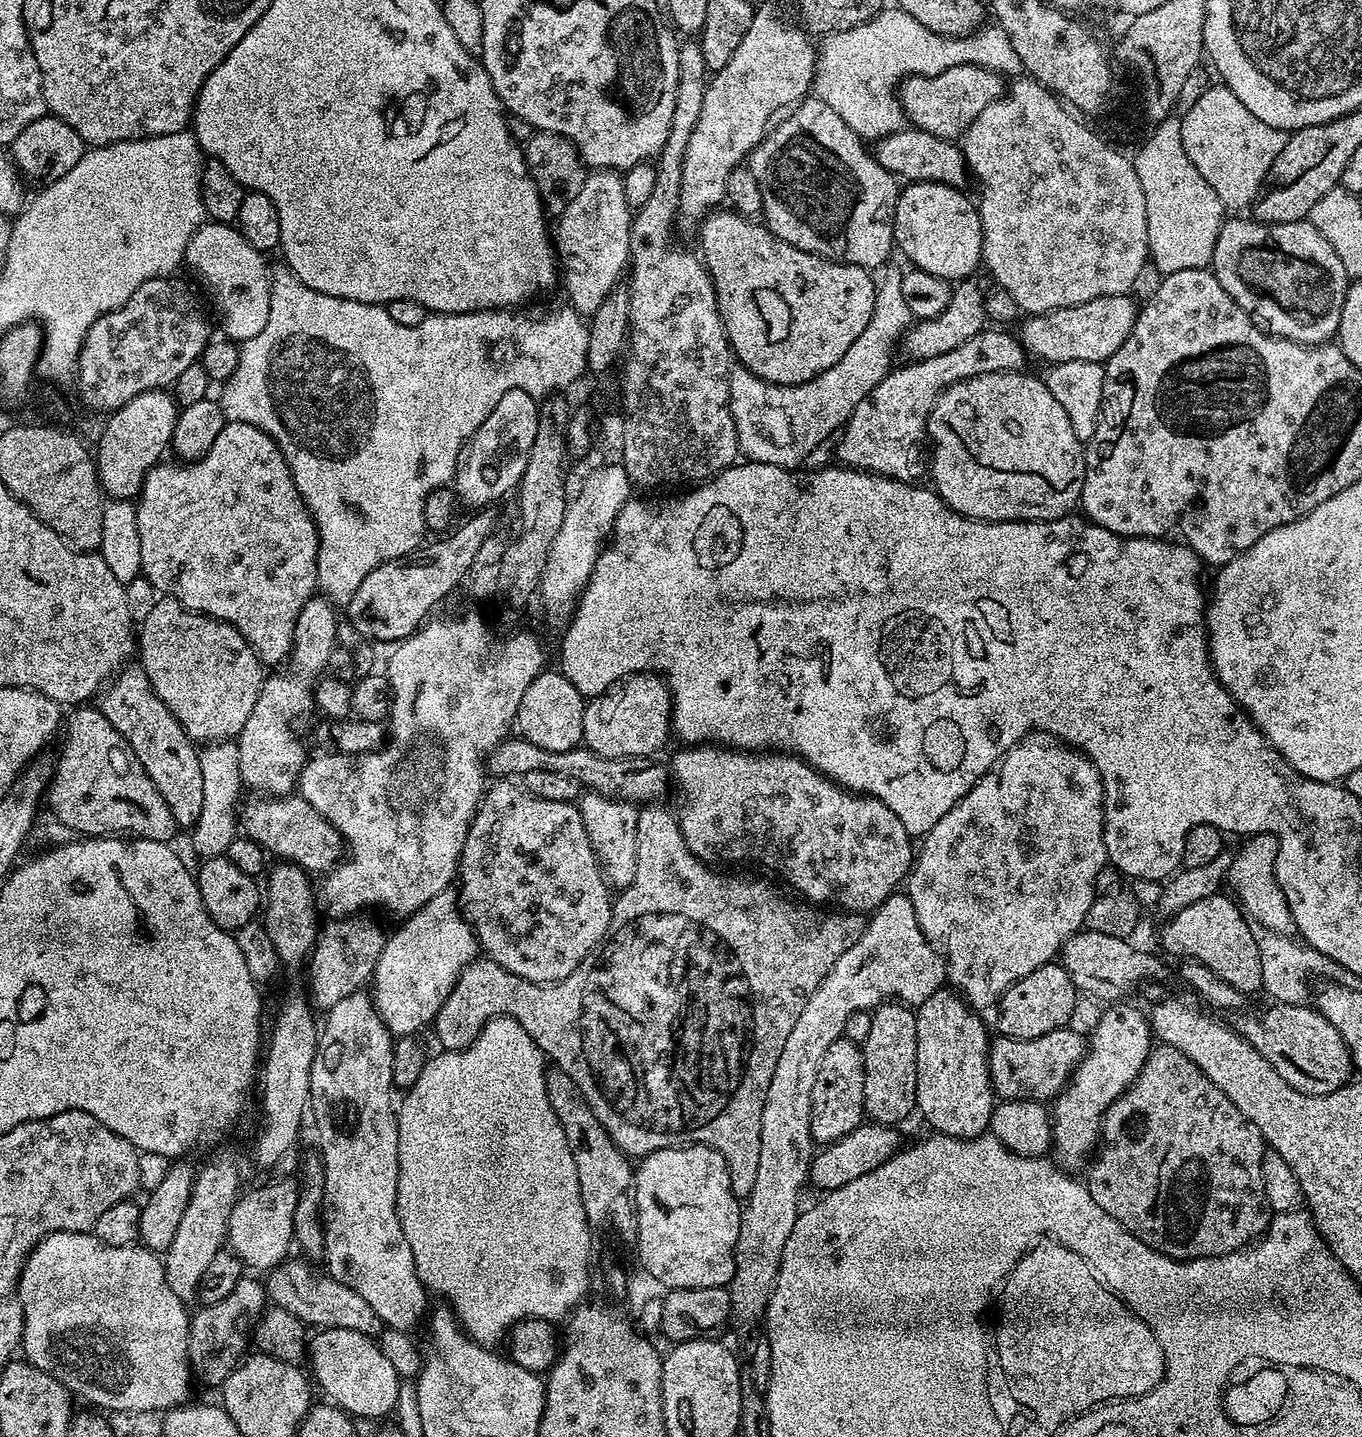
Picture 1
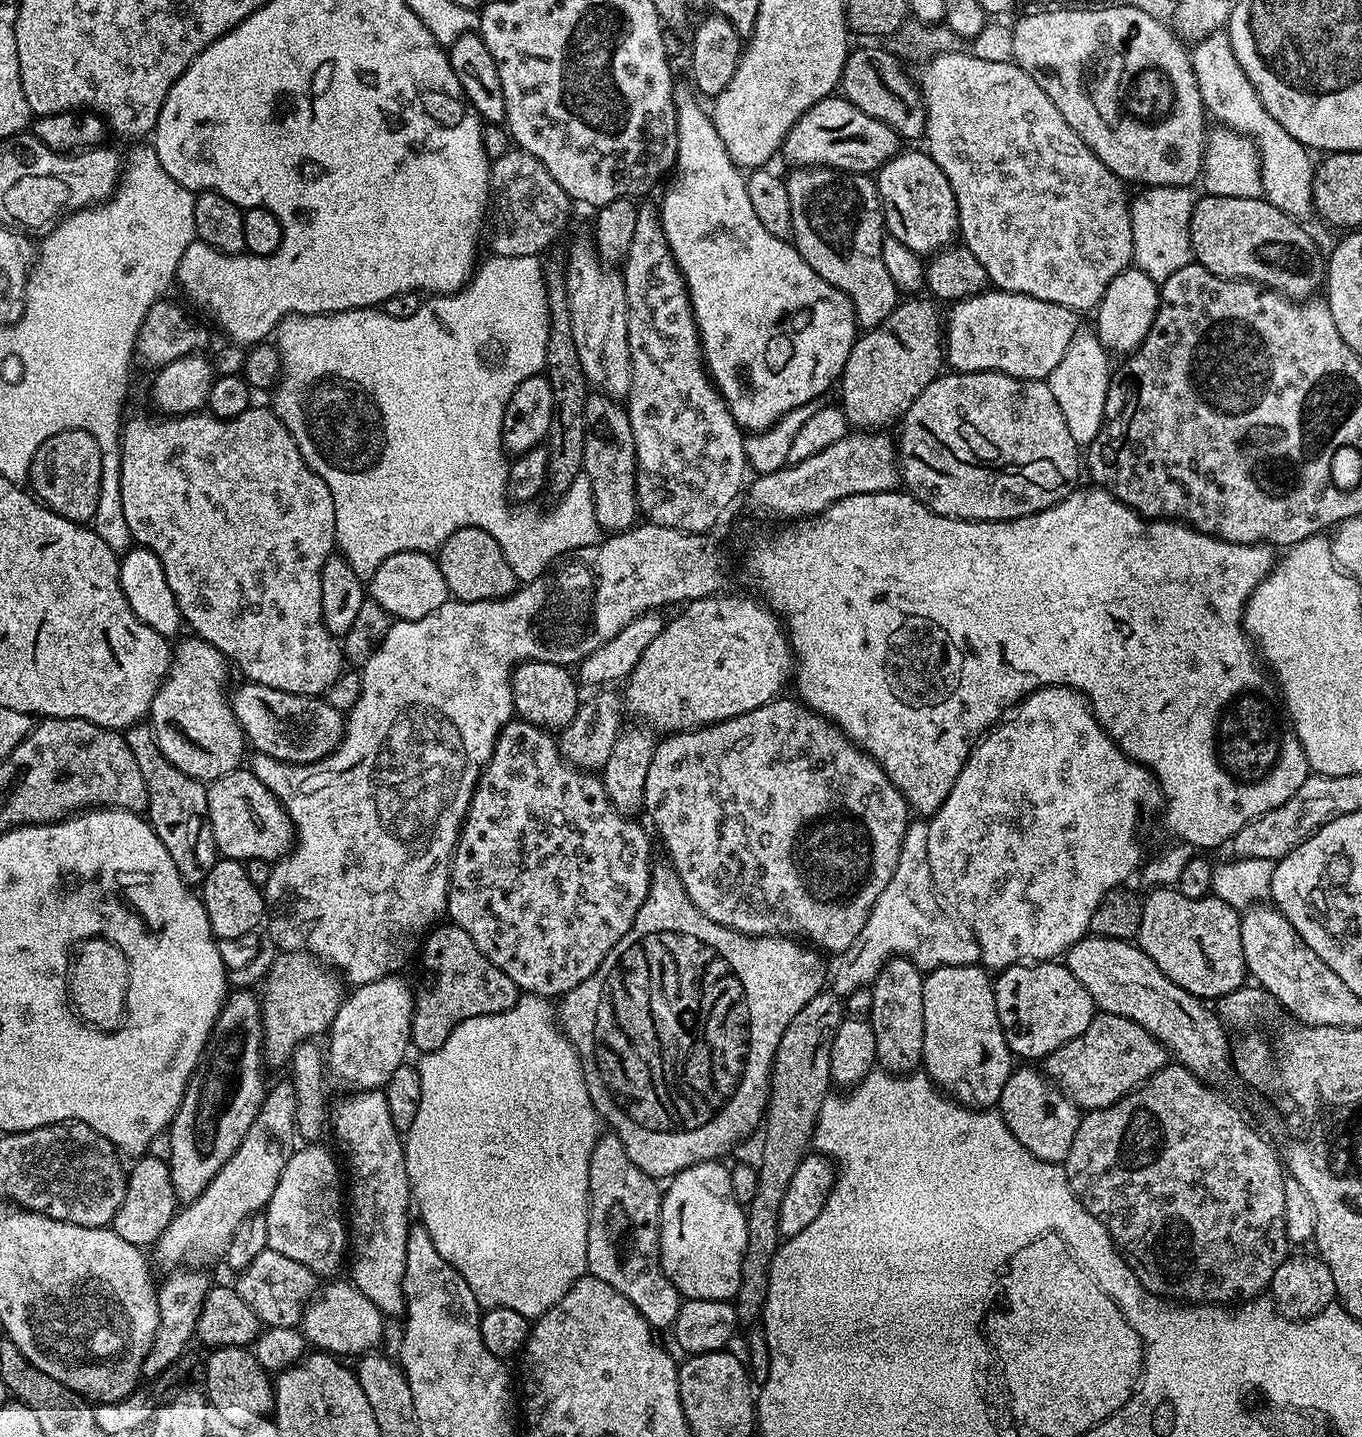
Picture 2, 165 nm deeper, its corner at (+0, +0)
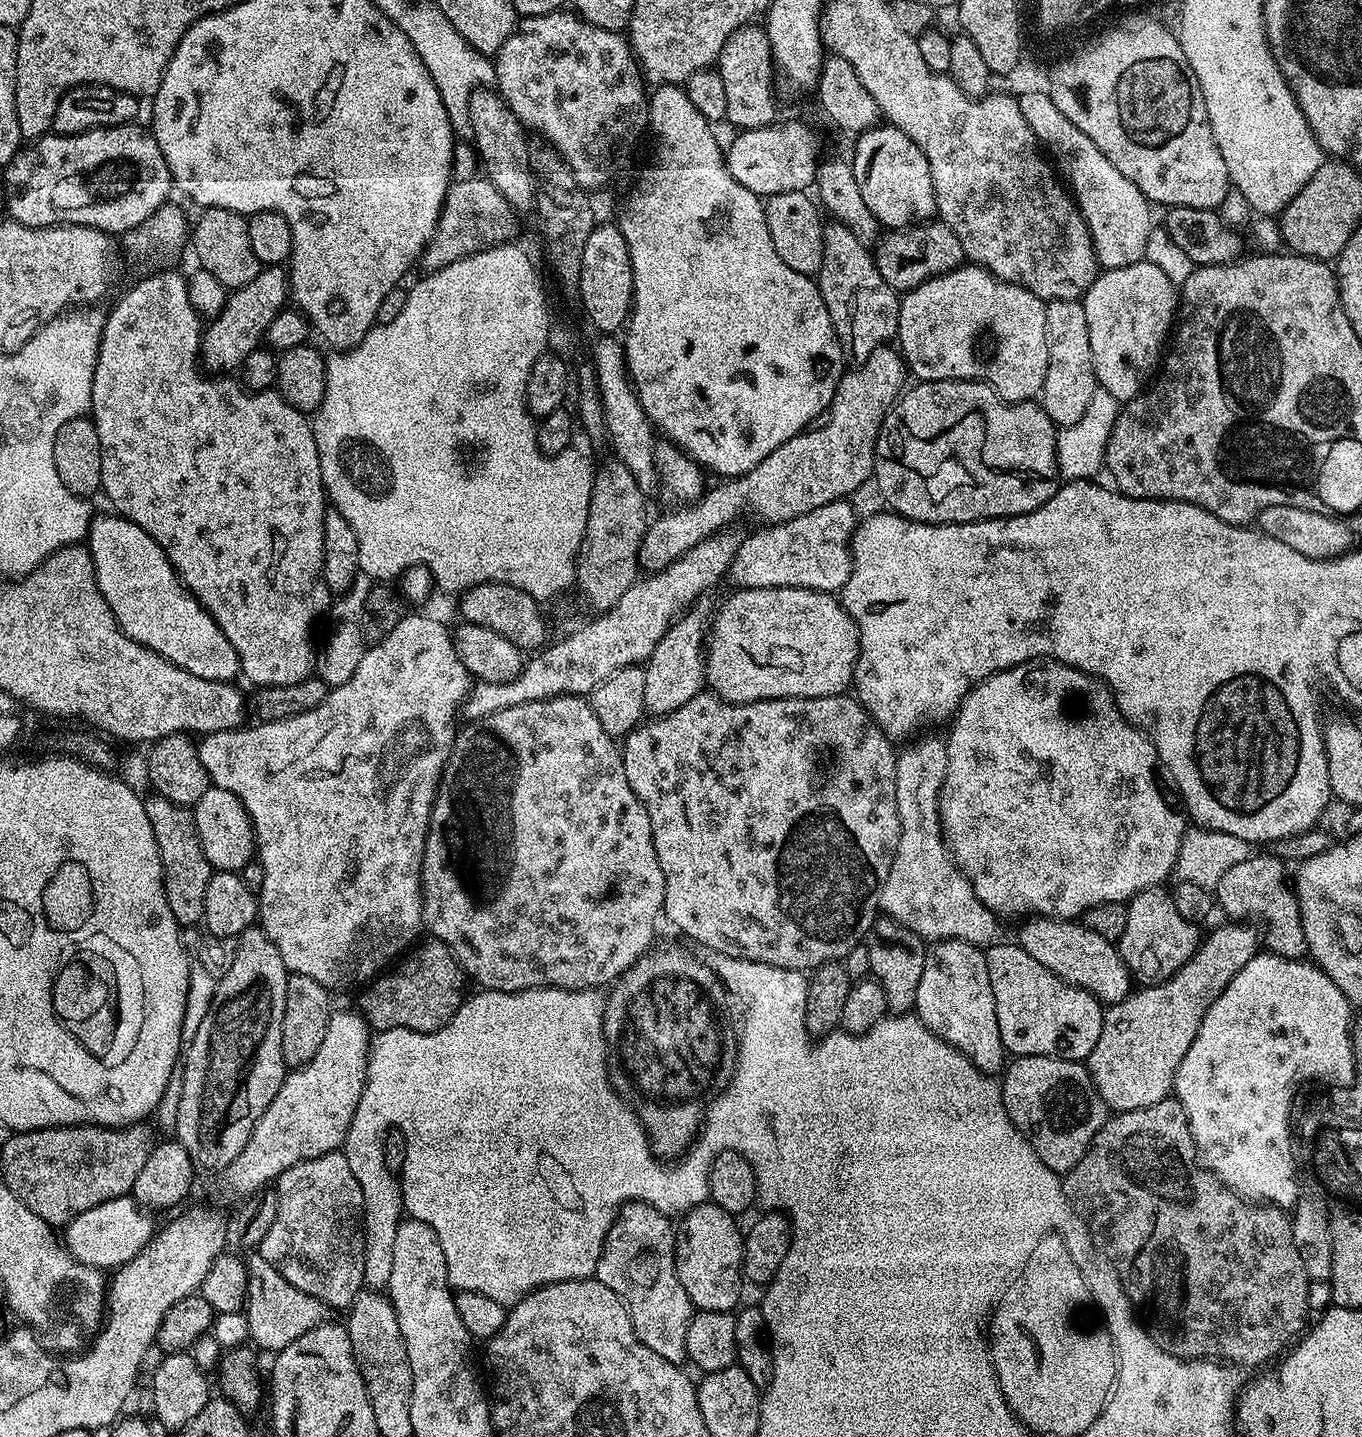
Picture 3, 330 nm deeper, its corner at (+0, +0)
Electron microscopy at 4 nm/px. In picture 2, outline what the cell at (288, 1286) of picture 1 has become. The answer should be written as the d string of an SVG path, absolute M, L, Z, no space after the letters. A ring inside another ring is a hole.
M268 1248L250 1266L246 1266L234 1281L236 1292L258 1314L261 1325L272 1327L296 1328L304 1314L304 1305L316 1295L318 1278L302 1262L294 1262L294 1258L286 1258L286 1254L278 1254Z

